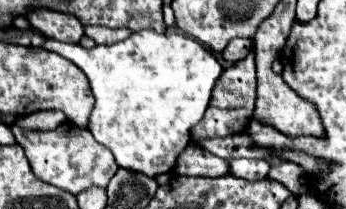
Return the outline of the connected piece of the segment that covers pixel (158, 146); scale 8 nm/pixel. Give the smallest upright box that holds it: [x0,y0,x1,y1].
[40,30,224,178]

